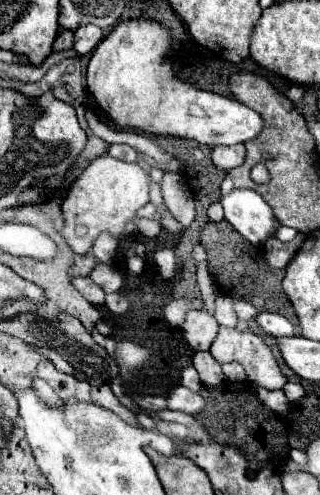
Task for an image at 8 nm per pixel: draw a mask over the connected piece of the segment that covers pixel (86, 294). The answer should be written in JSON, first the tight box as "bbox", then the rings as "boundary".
{"bbox":[71,278,105,306],"boundary":[[[73,278],[71,284],[73,284],[73,286],[83,294],[83,298],[85,298],[87,302],[91,302],[93,306],[105,304],[105,292],[103,292],[97,284],[93,284],[91,278]]]}

